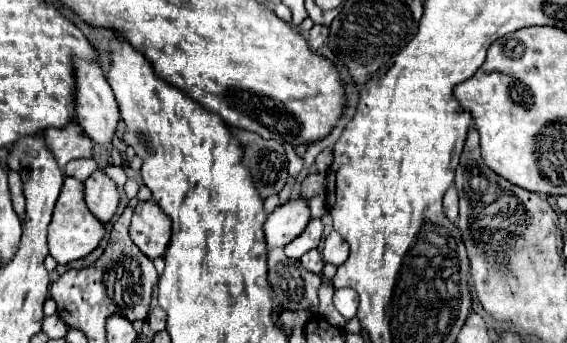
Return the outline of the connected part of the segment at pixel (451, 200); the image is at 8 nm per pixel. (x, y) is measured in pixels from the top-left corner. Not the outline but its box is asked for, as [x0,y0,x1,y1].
[444,185,458,221]

